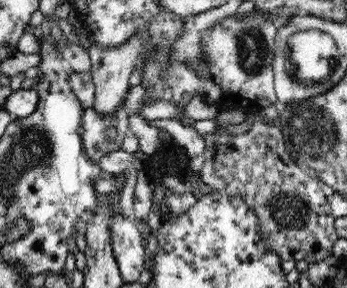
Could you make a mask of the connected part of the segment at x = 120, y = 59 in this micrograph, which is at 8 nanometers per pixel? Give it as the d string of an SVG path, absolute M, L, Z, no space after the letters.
M134 33L128 41L115 47L102 47L102 45L92 42L92 46L87 51L91 58L89 72L95 86L93 108L98 114L113 115L117 111L117 106L122 102L125 92L129 89L128 79L142 48L144 48L144 37L140 33Z

